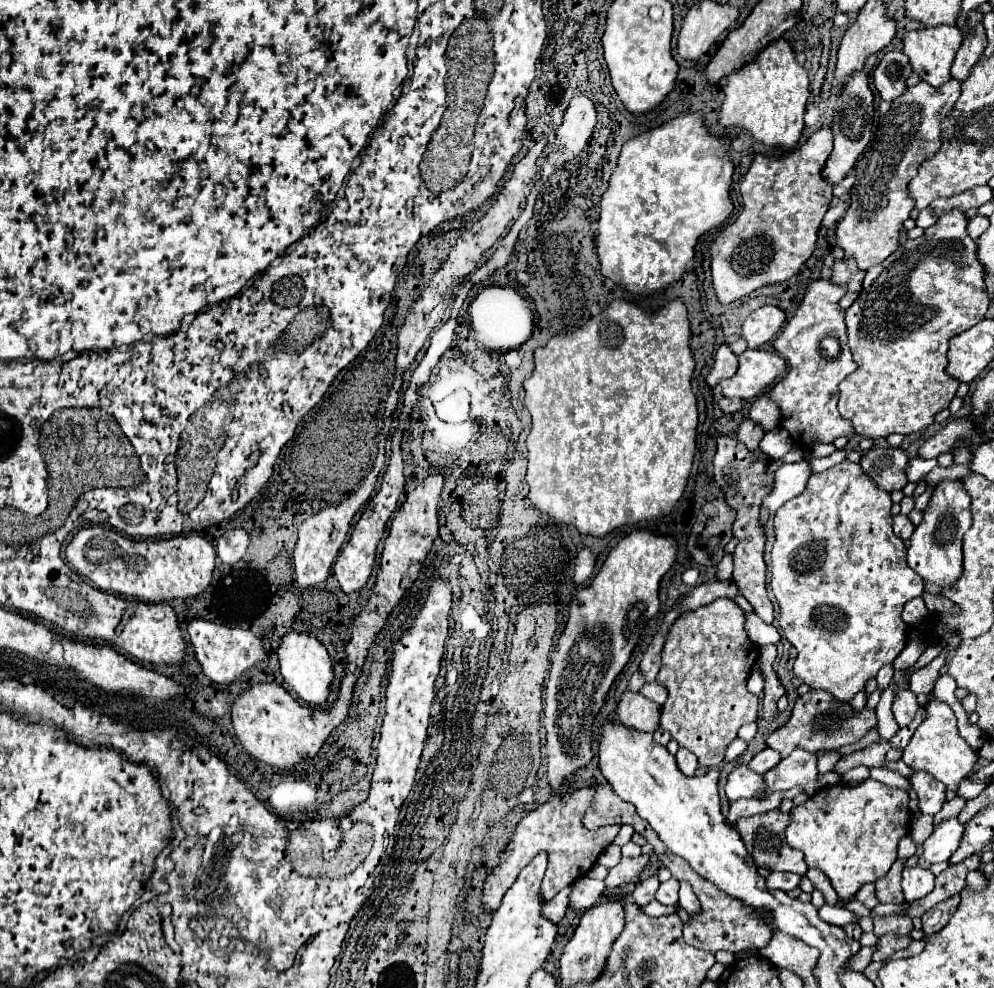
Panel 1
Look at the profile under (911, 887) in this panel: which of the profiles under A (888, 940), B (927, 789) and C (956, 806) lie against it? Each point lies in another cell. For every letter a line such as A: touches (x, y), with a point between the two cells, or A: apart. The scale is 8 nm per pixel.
A: apart
B: apart
C: apart

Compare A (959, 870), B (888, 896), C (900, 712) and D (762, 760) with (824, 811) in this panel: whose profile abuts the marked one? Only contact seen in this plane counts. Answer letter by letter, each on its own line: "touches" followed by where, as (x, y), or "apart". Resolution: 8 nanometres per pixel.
A: apart
B: touches (887, 872)
C: apart
D: apart

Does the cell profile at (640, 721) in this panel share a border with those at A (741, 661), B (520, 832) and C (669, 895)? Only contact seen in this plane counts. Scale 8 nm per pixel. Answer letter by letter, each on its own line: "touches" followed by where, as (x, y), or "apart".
A: touches (659, 716)
B: apart
C: apart

